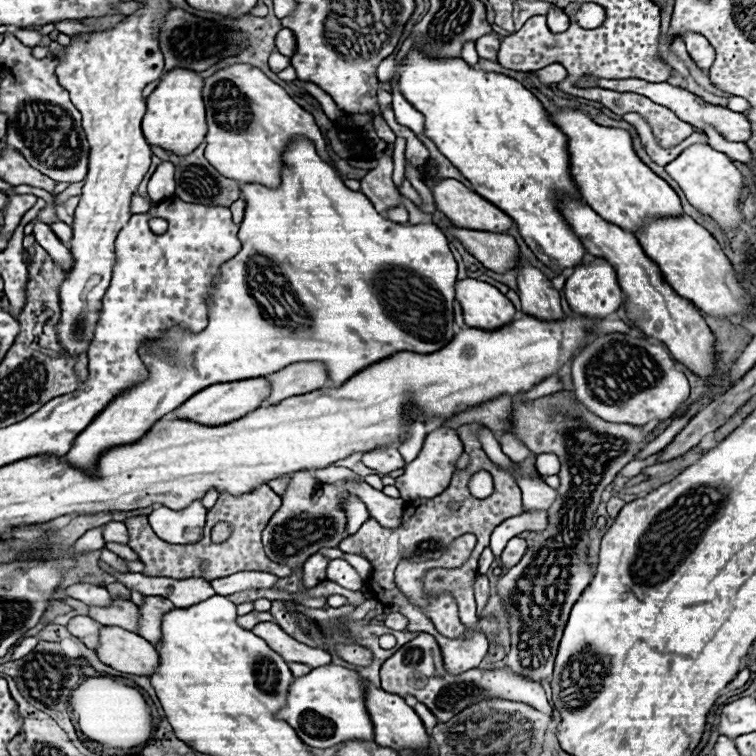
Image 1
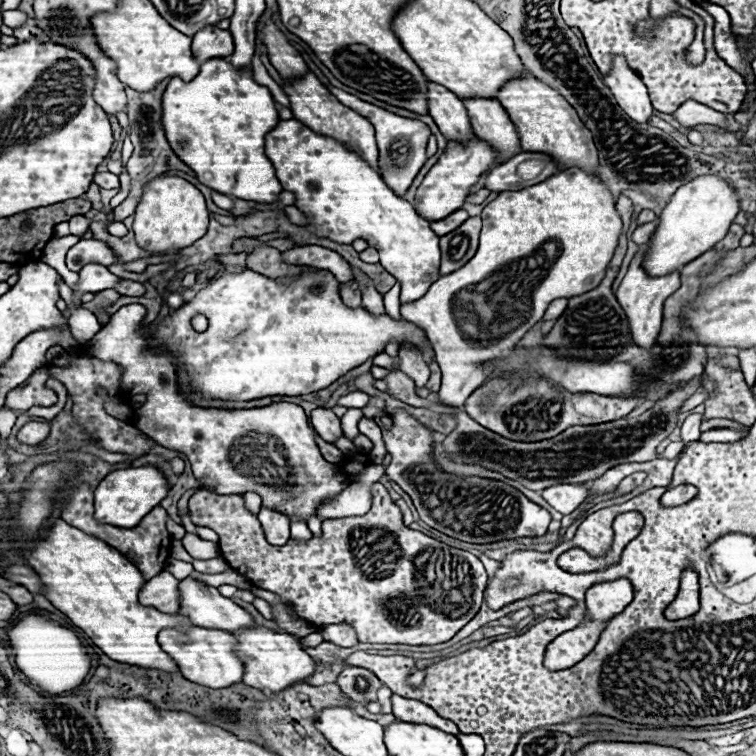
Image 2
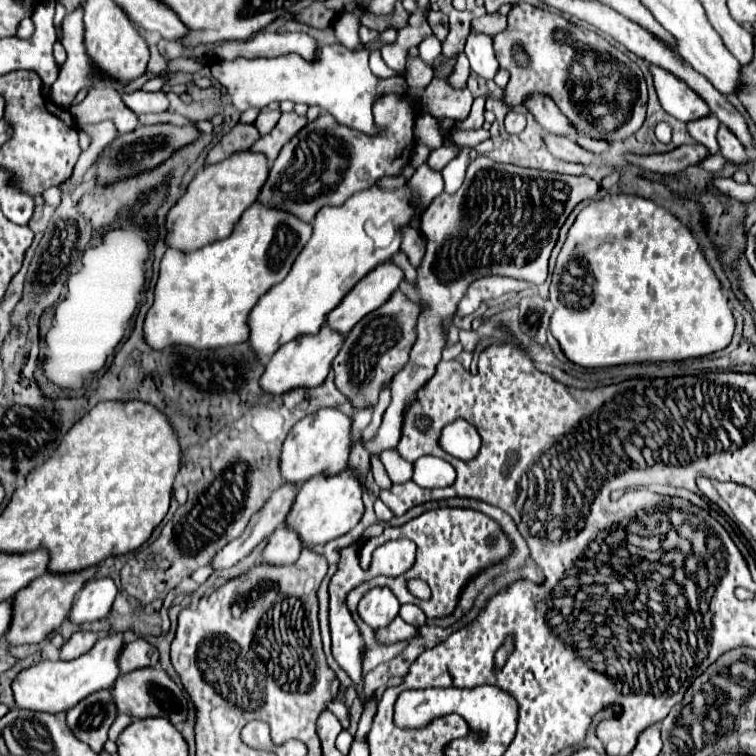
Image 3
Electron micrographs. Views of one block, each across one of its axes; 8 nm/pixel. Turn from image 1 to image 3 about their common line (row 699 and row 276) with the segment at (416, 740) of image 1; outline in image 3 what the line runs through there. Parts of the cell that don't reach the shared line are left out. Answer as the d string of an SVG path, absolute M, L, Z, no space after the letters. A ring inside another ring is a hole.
M390 262L380 264L358 288L354 288L354 292L350 292L350 296L346 296L346 300L342 300L342 304L338 304L338 308L334 308L334 312L330 312L326 326L348 334L366 314L380 308L392 296L402 278L404 274L398 266Z

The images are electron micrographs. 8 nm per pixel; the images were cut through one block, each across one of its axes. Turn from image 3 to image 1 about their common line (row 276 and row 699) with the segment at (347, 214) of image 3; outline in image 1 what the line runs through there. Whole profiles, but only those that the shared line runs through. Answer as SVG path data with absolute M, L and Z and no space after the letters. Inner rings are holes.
M336 664L318 666L306 676L294 678L294 682L288 688L286 706L278 710L276 718L286 720L296 730L300 740L312 748L336 746L342 740L350 738L374 740L374 728L364 708L364 682L356 670L342 668Z

